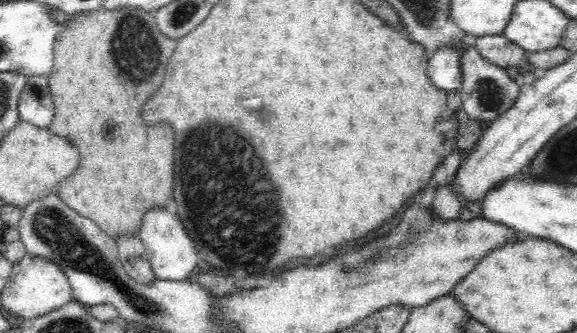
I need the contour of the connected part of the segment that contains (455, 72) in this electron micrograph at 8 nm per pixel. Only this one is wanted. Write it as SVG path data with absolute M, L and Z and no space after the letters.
M440 47L440 51L432 53L427 63L427 74L436 88L448 91L461 88L462 74L460 60L463 53L461 47Z

